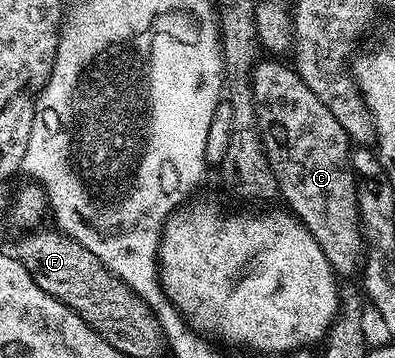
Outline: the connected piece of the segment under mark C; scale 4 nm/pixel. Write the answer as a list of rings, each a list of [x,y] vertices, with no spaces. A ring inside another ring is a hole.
[[[262,58],[255,64],[252,73],[252,85],[254,88],[254,109],[258,115],[258,129],[262,135],[262,145],[266,151],[268,162],[272,166],[272,170],[276,174],[276,182],[281,199],[286,199],[286,204],[291,213],[297,216],[299,221],[310,231],[312,238],[316,238],[316,242],[320,246],[320,250],[324,250],[324,258],[328,258],[330,267],[335,273],[359,271],[360,265],[364,260],[364,245],[362,242],[362,228],[358,225],[358,182],[353,170],[350,169],[350,150],[352,142],[339,121],[332,115],[332,110],[324,105],[324,102],[317,98],[316,94],[312,93],[306,83],[300,78],[300,74],[289,63],[281,64],[281,59],[278,58]]]

